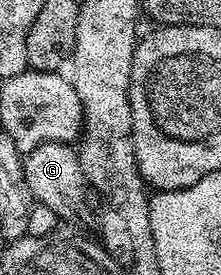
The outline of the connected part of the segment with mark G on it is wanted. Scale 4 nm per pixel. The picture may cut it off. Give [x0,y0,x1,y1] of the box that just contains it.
[23,141,93,222]

